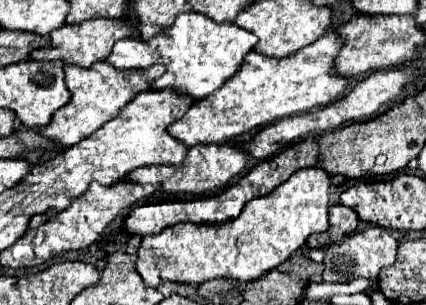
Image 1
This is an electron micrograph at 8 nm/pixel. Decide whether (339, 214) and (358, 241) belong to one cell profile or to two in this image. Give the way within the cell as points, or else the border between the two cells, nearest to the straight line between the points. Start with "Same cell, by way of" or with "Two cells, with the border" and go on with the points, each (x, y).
Two cells, with the border (325, 249), (326, 247), (328, 247), (328, 245), (341, 243), (349, 234), (353, 234), (353, 232), (358, 231)

